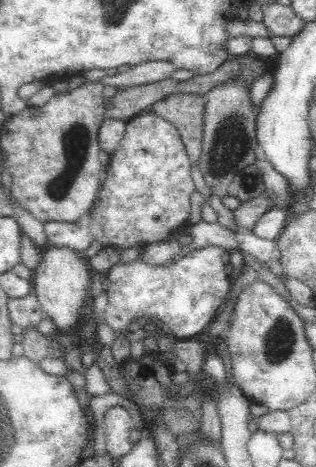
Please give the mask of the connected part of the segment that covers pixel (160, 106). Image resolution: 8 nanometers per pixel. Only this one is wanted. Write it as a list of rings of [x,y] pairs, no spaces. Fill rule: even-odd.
[[[170,93],[152,103],[150,111],[176,127],[192,166],[196,166],[203,153],[205,96],[199,93]]]

